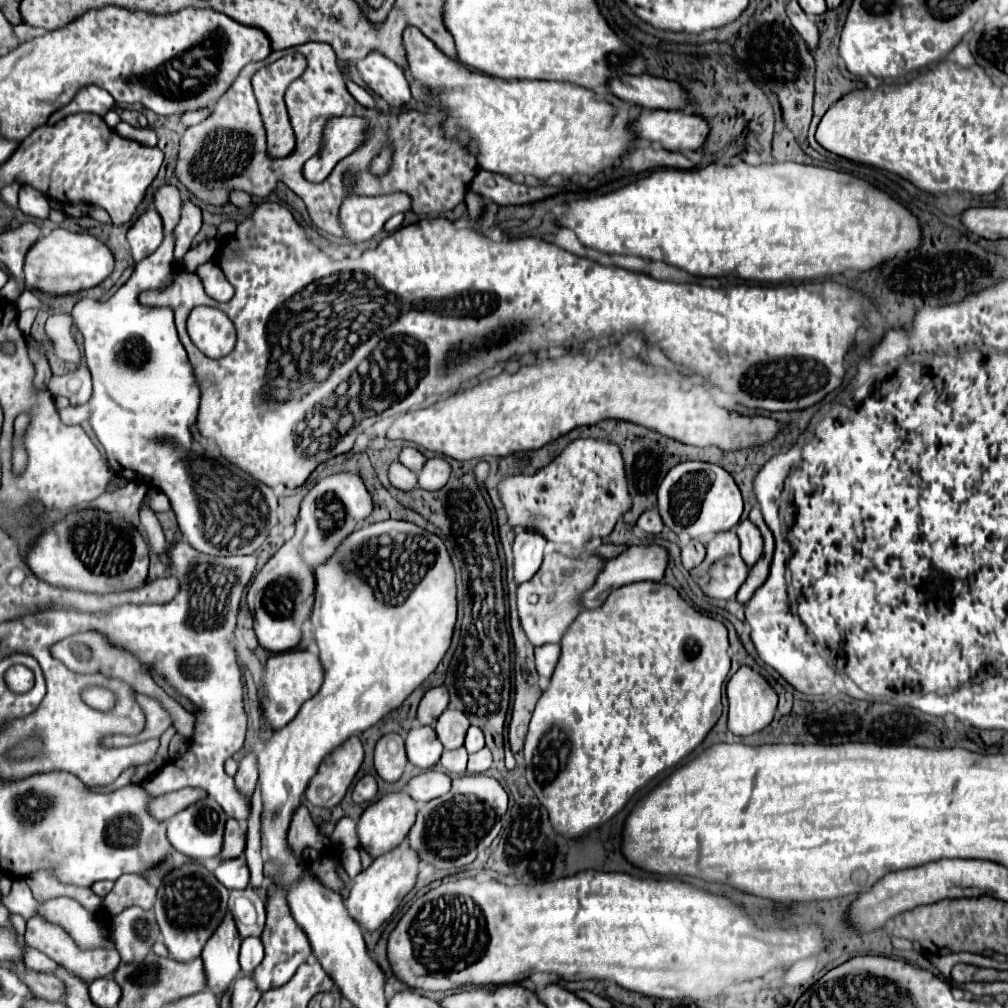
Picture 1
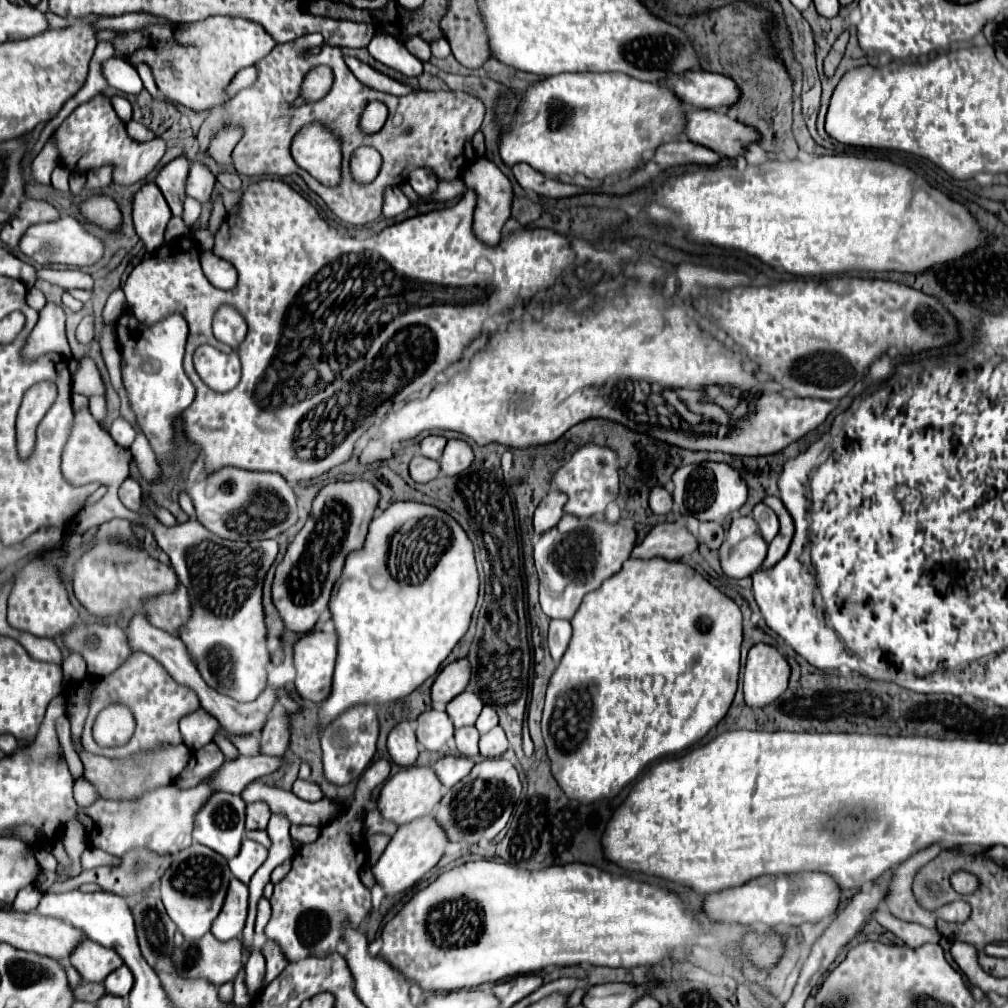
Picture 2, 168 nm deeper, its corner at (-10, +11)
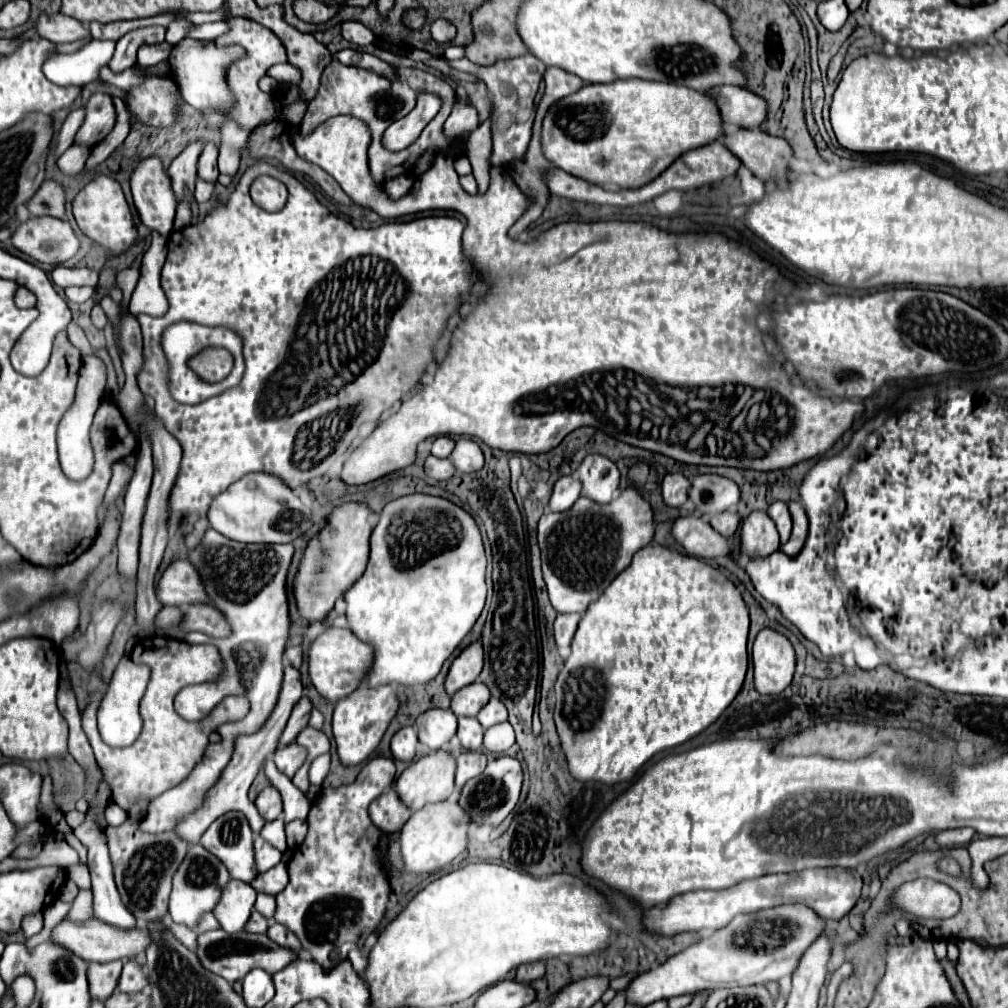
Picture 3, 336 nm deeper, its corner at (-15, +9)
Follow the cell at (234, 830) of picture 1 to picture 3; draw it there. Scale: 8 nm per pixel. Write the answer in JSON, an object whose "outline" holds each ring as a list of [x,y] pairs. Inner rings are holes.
{"outline":[[[275,787],[263,789],[263,791],[257,795],[255,805],[257,805],[257,809],[259,809],[259,813],[261,813],[261,817],[263,817],[265,821],[273,821],[273,819],[277,819],[277,817],[283,813],[281,795],[279,795],[279,791],[277,791]]]}

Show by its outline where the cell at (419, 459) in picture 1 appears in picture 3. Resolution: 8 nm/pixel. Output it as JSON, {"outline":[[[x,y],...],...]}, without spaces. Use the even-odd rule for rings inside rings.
{"outline":[[[437,437],[433,441],[431,455],[435,455],[435,457],[449,457],[451,451],[453,451],[453,447],[455,447],[455,441],[453,439],[449,439],[449,437]]]}

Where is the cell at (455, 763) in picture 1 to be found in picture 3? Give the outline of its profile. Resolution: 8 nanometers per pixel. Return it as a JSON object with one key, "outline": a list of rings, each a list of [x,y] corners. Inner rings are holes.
{"outline":[[[459,717],[457,737],[461,739],[461,745],[465,749],[479,751],[483,743],[483,727],[475,717]]]}

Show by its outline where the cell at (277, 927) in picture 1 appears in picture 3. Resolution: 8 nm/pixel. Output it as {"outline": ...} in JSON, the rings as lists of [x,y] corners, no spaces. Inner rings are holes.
{"outline":[[[375,757],[361,769],[353,783],[325,787],[311,805],[305,841],[287,863],[289,885],[277,893],[277,911],[273,919],[289,927],[289,931],[299,937],[301,947],[325,969],[337,965],[337,939],[341,963],[351,945],[343,945],[343,939],[365,939],[377,929],[385,917],[391,893],[389,871],[407,871],[399,851],[399,831],[381,831],[367,813],[369,803],[394,782],[395,773],[392,758]],[[383,837],[389,837],[385,853],[379,847]]]}

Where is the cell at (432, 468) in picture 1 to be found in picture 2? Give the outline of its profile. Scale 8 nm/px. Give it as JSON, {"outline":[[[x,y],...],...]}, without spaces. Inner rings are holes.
{"outline":[[[450,439],[446,443],[442,459],[438,461],[440,463],[440,473],[448,475],[448,477],[458,475],[464,469],[468,469],[472,461],[474,461],[474,453],[472,453],[470,445],[466,441],[460,441],[460,439]]]}

